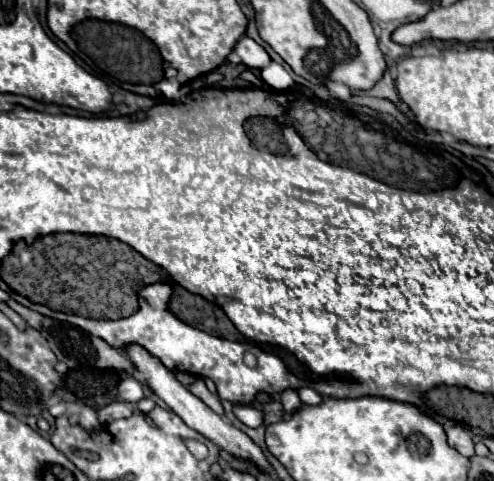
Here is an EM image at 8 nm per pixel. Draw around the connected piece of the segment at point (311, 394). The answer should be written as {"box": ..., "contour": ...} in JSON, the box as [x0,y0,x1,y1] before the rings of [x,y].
{"box":[297,387,323,405],"contour":[[[309,387],[300,388],[297,392],[301,401],[308,405],[318,405],[323,400],[323,397],[320,394]]]}

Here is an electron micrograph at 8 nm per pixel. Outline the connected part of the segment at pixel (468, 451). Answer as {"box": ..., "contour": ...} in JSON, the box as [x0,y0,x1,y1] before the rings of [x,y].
{"box":[446,424,474,458],"contour":[[[454,424],[454,426],[450,426],[450,428],[446,430],[446,434],[448,434],[448,444],[450,444],[452,448],[456,448],[456,450],[458,450],[460,454],[464,454],[466,458],[474,456],[474,438],[472,438],[472,434],[468,432],[466,426]]]}

